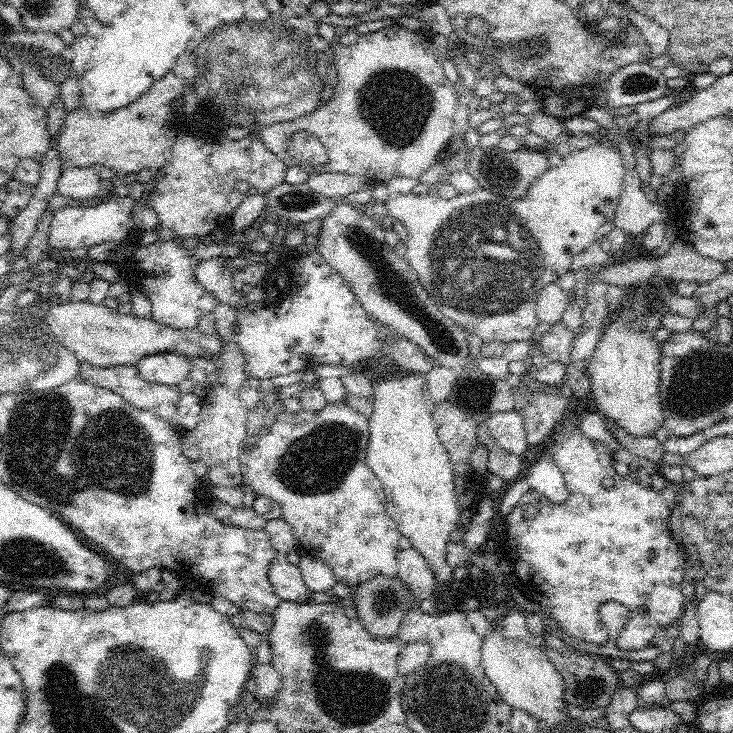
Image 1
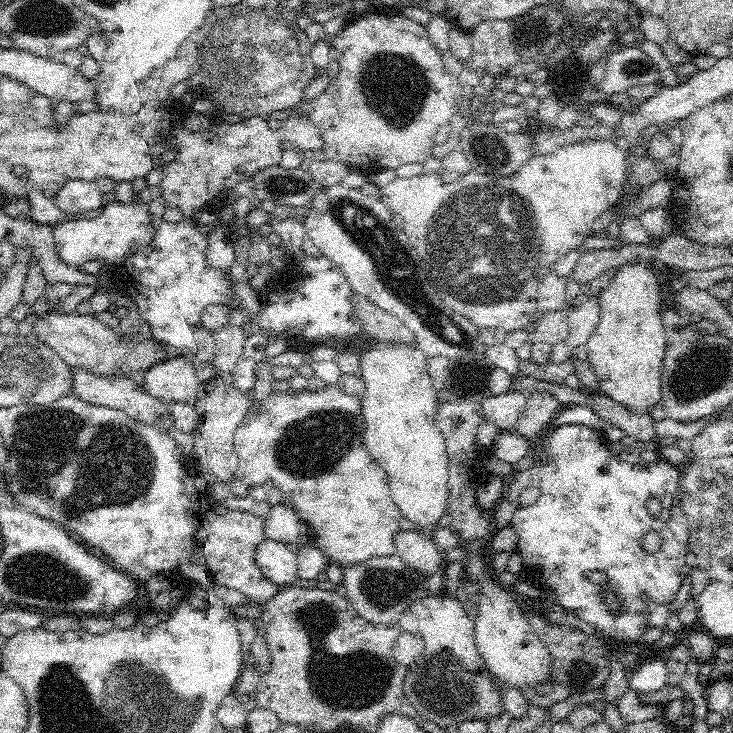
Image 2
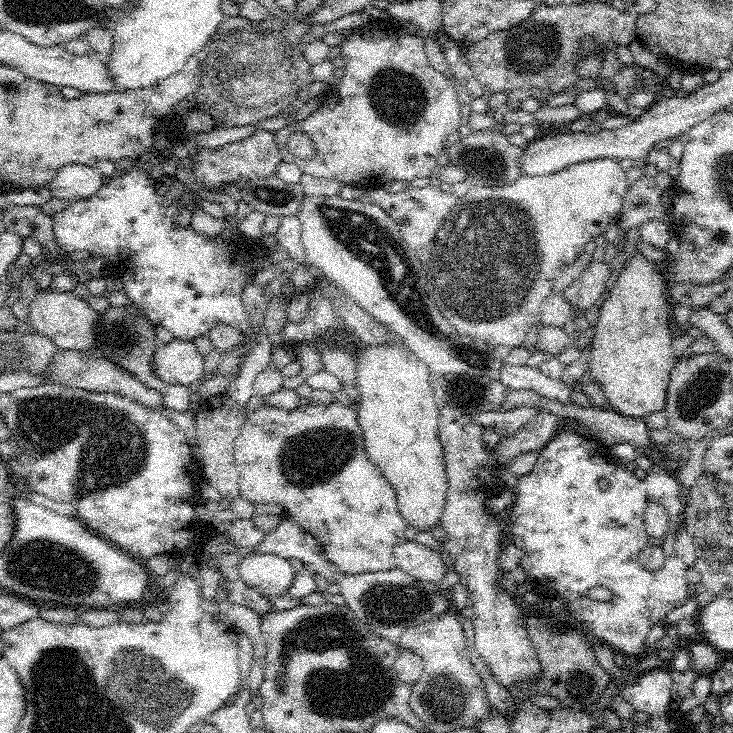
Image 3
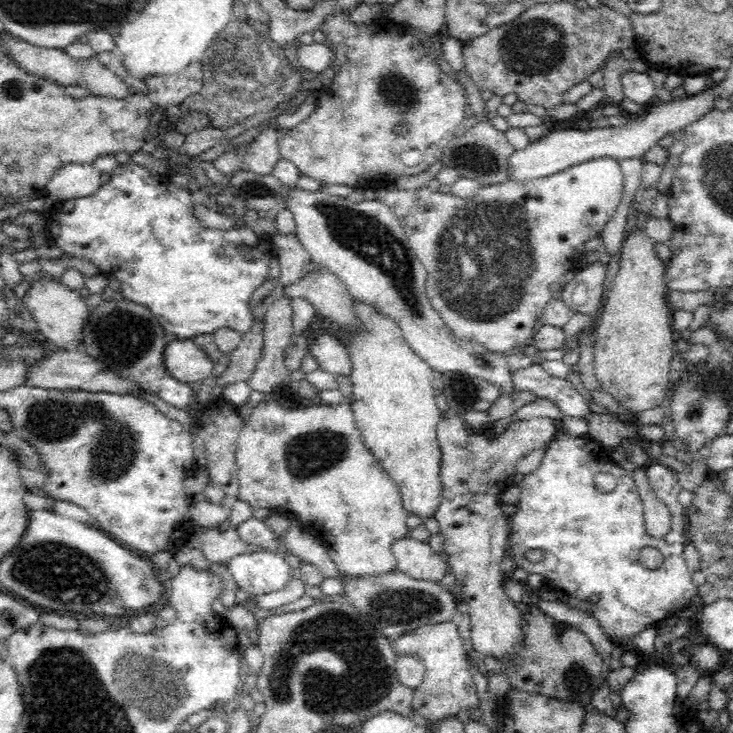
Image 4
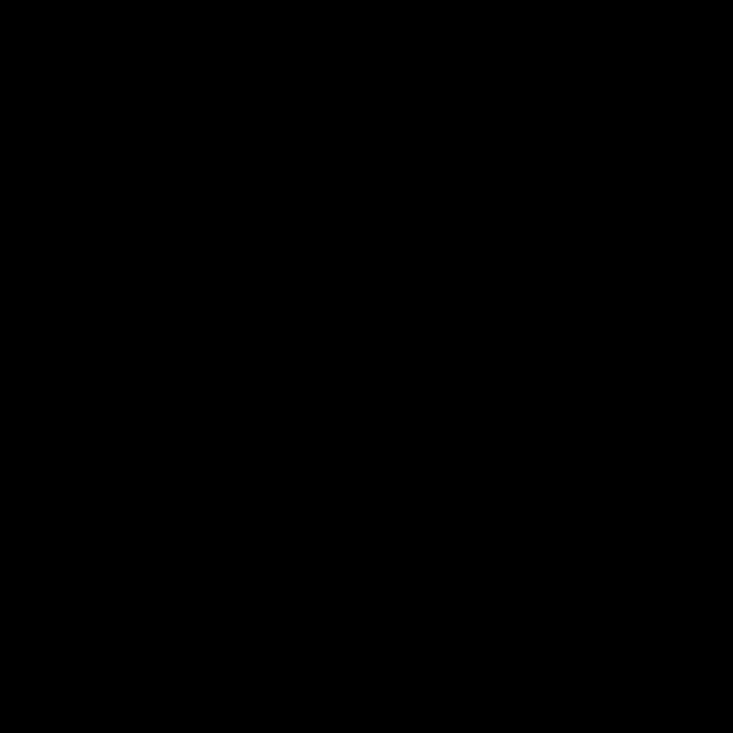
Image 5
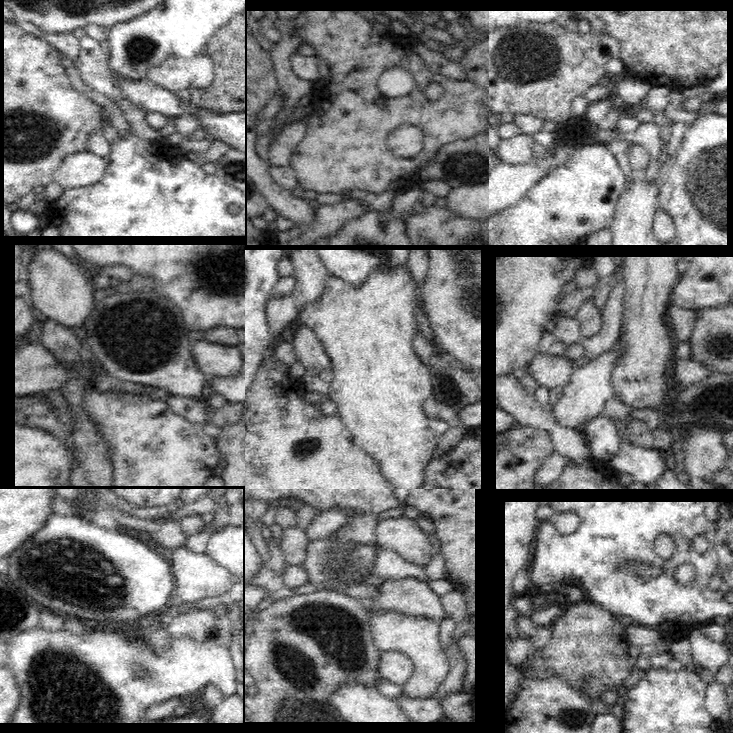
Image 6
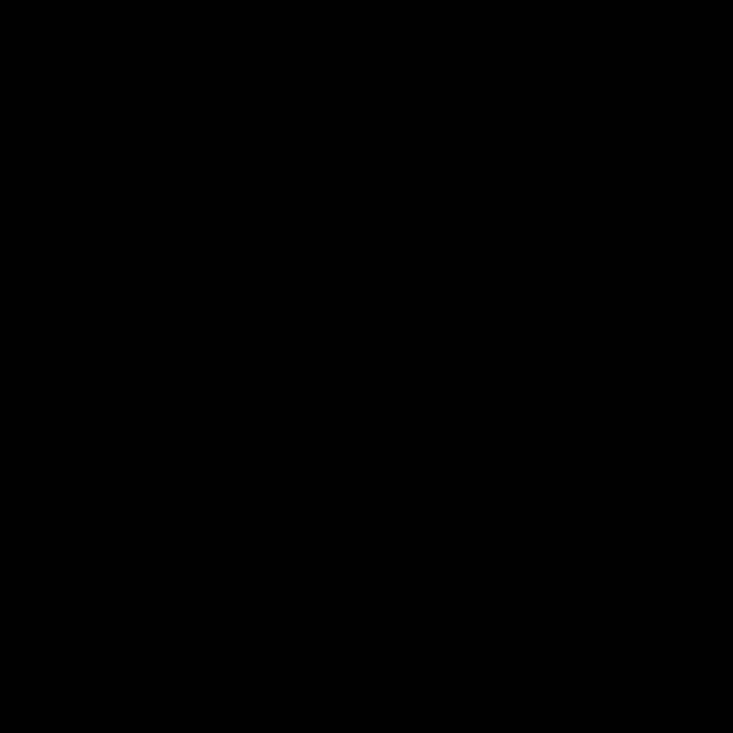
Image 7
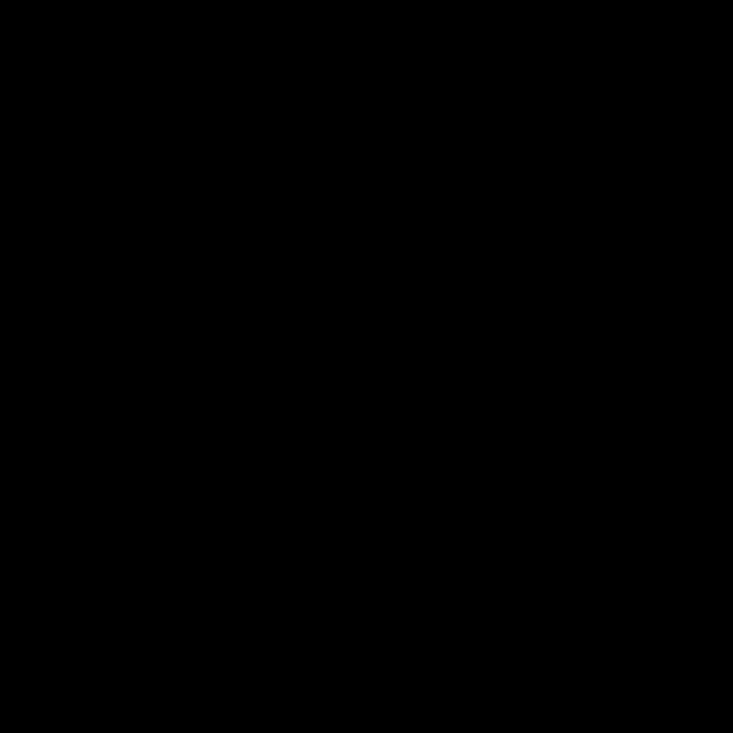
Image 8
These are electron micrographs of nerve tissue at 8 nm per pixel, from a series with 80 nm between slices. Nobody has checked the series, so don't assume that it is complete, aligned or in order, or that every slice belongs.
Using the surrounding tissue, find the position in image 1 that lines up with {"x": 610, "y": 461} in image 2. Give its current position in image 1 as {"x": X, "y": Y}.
{"x": 612, "y": 475}

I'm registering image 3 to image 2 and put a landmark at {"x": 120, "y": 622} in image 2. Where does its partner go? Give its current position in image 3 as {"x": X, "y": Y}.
{"x": 118, "y": 608}

